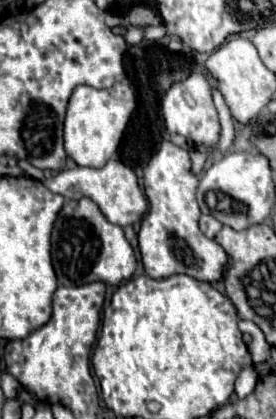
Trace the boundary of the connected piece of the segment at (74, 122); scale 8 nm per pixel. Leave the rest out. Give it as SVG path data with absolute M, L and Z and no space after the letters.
M115 84L107 90L77 86L69 98L65 116L65 152L77 166L101 168L119 148L125 126L135 110L135 94L129 84Z

